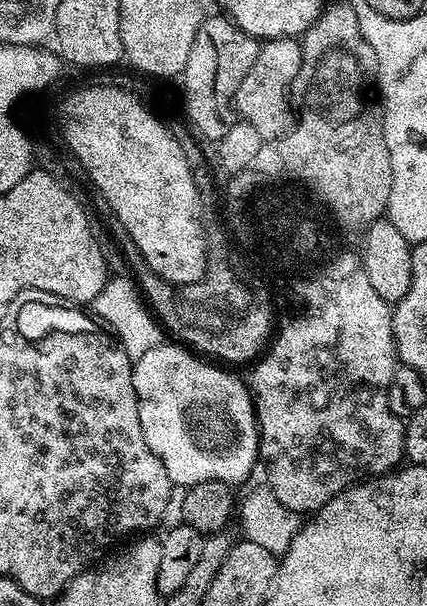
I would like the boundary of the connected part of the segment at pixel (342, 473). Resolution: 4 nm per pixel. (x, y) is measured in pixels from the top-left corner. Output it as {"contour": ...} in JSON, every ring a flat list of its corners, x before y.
{"contour":[[343,257,343,260,327,268,318,280,311,281,301,290,307,300,308,311,306,317,303,317,298,324,292,325,291,329,287,329,282,339,275,337,262,356,269,361,269,371,279,371,281,389,295,389,297,431,299,431,299,497,295,497,295,513,314,515,319,512,321,506,329,503,329,499,333,499,337,494,344,493,351,486,358,485,361,481,381,477,385,473,392,472,404,460,405,421,400,414,392,411,387,398,387,388,393,383,393,375,397,368,393,319,391,318,393,309,388,301,381,299,381,295,377,295,377,291,373,291,373,287,369,284,369,275,360,272,355,257]]}

